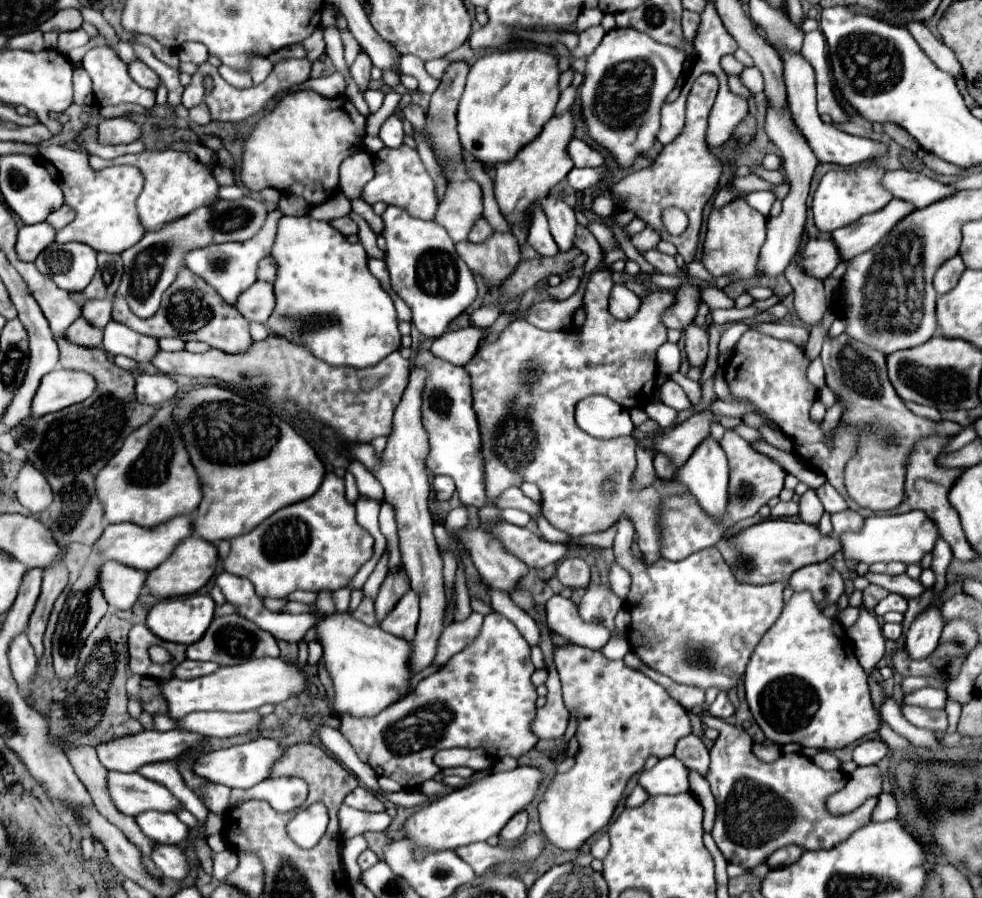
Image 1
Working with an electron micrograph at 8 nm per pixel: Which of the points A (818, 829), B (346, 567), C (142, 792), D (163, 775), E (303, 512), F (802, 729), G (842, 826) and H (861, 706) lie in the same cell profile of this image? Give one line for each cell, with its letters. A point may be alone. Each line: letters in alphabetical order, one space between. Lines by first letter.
A G
B E
C
D
F H

